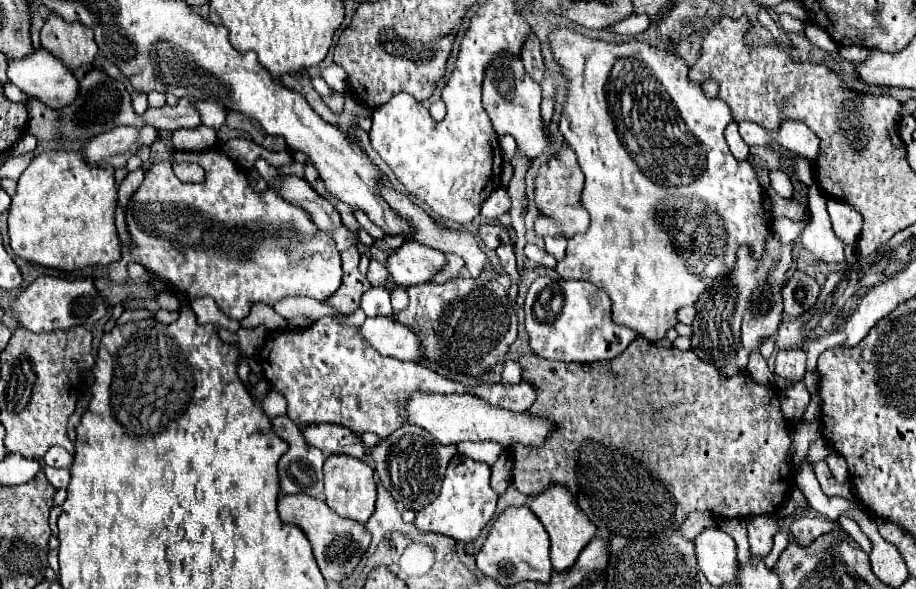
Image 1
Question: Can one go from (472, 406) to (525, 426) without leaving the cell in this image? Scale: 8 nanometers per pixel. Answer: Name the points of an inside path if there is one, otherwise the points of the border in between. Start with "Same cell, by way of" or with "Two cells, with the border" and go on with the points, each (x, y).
Same cell, by way of (499, 420)

